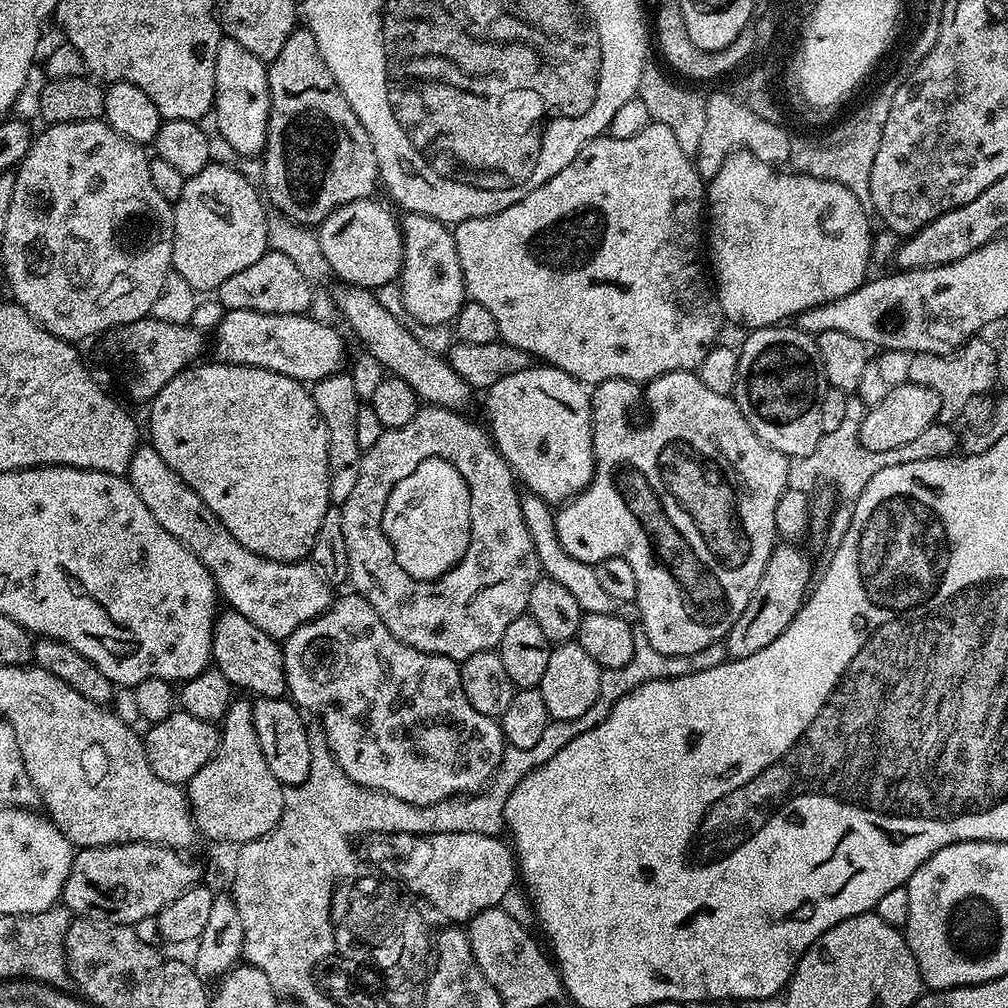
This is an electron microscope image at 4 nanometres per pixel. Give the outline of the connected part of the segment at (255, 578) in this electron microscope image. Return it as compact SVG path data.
M144 442L137 447L134 458L130 458L126 478L134 486L138 498L142 498L142 502L146 502L146 510L150 510L150 514L154 514L154 518L158 518L158 526L162 526L167 532L174 534L174 538L178 538L178 542L187 546L202 562L202 566L206 566L206 570L210 570L216 583L217 593L222 597L223 603L225 600L228 603L225 605L231 611L242 614L242 618L254 622L254 626L258 626L258 630L266 630L268 636L273 636L275 640L283 642L290 634L294 634L294 630L298 630L298 626L318 618L332 604L333 585L327 584L324 575L311 562L295 564L278 562L270 558L262 558L258 554L254 554L254 550L246 550L242 546L242 542L238 542L238 538L234 538L234 534L230 534L230 530L226 530L226 526L222 526L222 522L210 510L210 506L206 506L206 502L202 502L202 498L198 498L195 490L168 465L166 458L162 458L162 454L158 454L158 450L153 448L151 443Z

